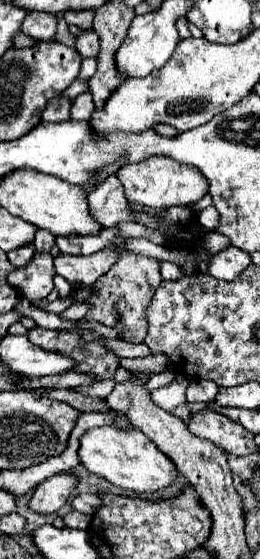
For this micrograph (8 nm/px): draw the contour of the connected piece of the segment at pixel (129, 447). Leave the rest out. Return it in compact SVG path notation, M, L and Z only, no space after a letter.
M135 427L87 429L79 439L79 459L91 473L133 493L155 493L175 481L175 465L171 459Z

